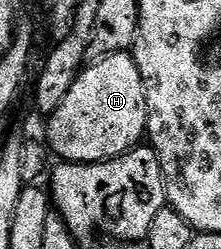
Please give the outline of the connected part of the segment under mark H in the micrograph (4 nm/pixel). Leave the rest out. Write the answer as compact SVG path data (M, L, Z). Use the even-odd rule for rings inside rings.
M128 52L110 53L107 57L86 64L75 79L75 87L67 91L67 99L59 103L59 111L48 118L49 145L61 156L65 163L88 163L91 161L110 161L128 153L146 136L149 110L145 107L145 80L139 75L139 67Z

